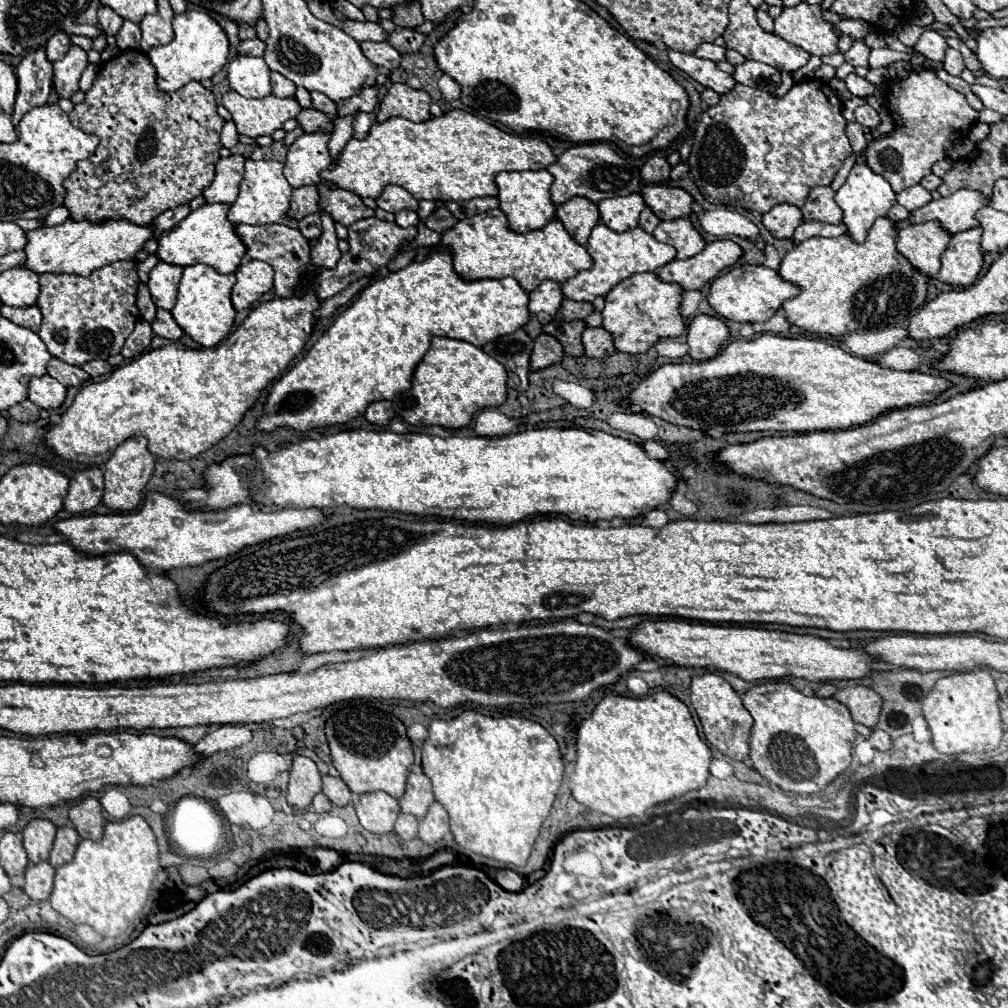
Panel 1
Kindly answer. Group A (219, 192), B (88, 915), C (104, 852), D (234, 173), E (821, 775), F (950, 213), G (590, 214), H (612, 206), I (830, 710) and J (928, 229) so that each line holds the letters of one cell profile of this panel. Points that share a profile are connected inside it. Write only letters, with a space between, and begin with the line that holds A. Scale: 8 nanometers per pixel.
A D
B C
E I
F
G
H
J

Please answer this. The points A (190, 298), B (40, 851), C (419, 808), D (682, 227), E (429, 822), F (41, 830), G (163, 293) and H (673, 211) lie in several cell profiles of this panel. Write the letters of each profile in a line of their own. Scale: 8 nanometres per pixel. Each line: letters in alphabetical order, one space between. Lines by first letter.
A
B F
C
D
E
G
H

